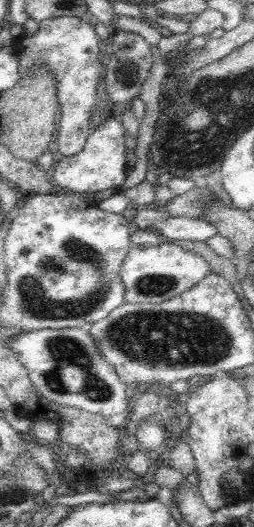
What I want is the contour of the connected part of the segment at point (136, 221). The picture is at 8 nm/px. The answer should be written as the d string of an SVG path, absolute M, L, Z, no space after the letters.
M165 208L142 209L133 216L130 223L134 230L154 230L166 242L192 240L204 242L218 233L216 226L202 218L171 217Z

